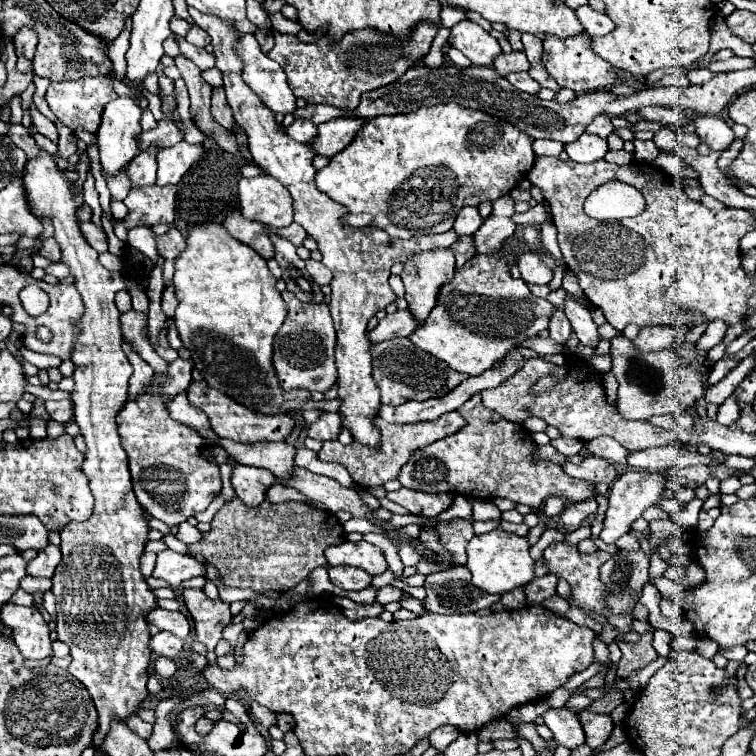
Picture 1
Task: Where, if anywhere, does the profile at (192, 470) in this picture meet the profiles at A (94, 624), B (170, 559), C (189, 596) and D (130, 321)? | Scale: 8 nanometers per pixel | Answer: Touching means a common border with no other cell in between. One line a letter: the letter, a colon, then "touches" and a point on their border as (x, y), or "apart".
A: touches (128, 459)
B: apart
C: apart
D: touches (163, 371)

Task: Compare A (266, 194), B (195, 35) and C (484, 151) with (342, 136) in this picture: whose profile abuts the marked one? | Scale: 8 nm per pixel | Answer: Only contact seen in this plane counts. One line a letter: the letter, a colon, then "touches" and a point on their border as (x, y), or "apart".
A: apart
B: apart
C: touches (350, 142)

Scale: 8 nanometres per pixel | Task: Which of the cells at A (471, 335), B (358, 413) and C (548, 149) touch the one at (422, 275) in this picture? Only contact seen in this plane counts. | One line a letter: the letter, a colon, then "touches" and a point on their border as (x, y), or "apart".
A: touches (438, 294)
B: touches (424, 250)
C: apart

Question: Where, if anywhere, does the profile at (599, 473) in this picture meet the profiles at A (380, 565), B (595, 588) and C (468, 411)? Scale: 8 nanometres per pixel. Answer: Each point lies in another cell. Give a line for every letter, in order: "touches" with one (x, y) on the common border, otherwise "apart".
A: apart
B: apart
C: touches (577, 478)

